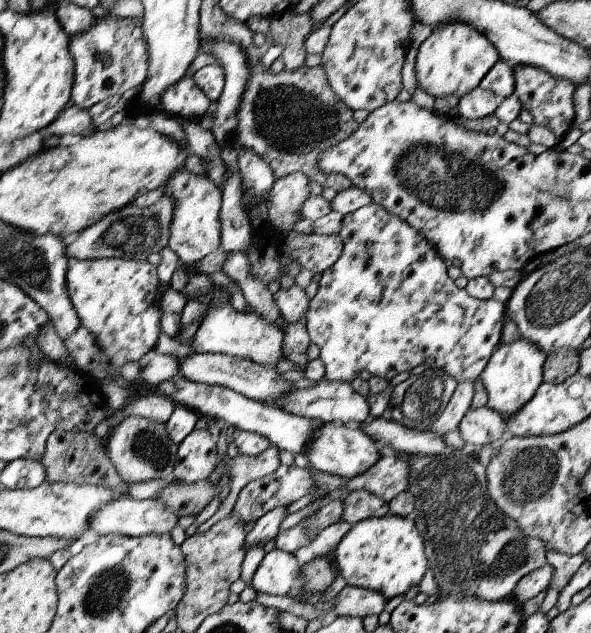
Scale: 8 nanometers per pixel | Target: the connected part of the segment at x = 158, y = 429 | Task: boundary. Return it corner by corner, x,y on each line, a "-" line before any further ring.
141,416
128,417
111,431
111,436
108,437
104,446
108,453
107,458
126,484
149,480
175,481
173,470
178,444
169,437
165,424

